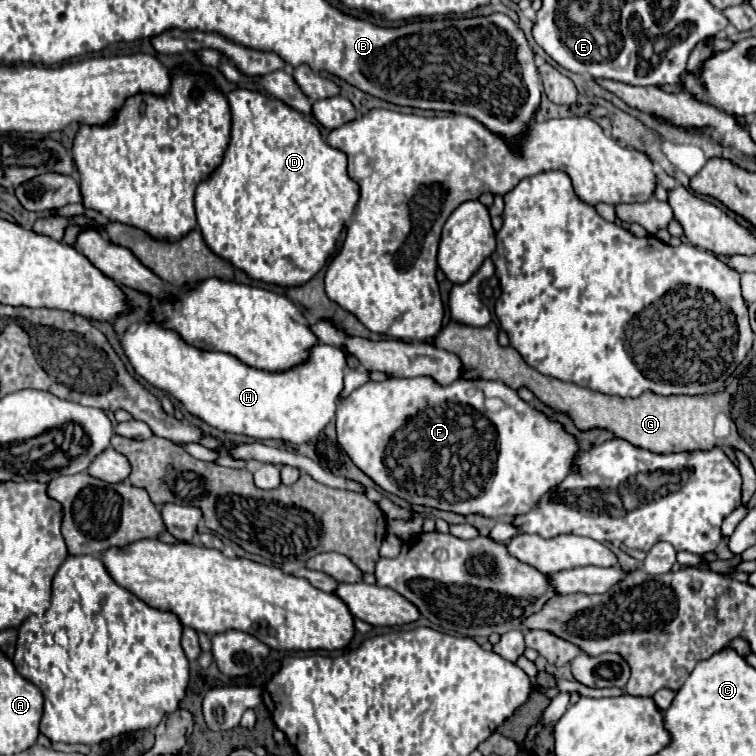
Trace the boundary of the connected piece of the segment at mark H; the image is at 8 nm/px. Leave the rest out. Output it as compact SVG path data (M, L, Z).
M140 323L140 327L134 333L126 331L120 337L120 343L140 377L144 377L154 387L172 393L192 415L200 417L208 425L220 431L238 433L260 441L282 439L292 445L300 445L314 439L336 417L338 399L340 393L344 391L344 371L348 367L348 355L340 347L316 343L308 351L308 357L302 363L278 373L262 371L244 365L240 359L228 353L212 353L196 349L184 343L174 331L162 329L156 323Z

